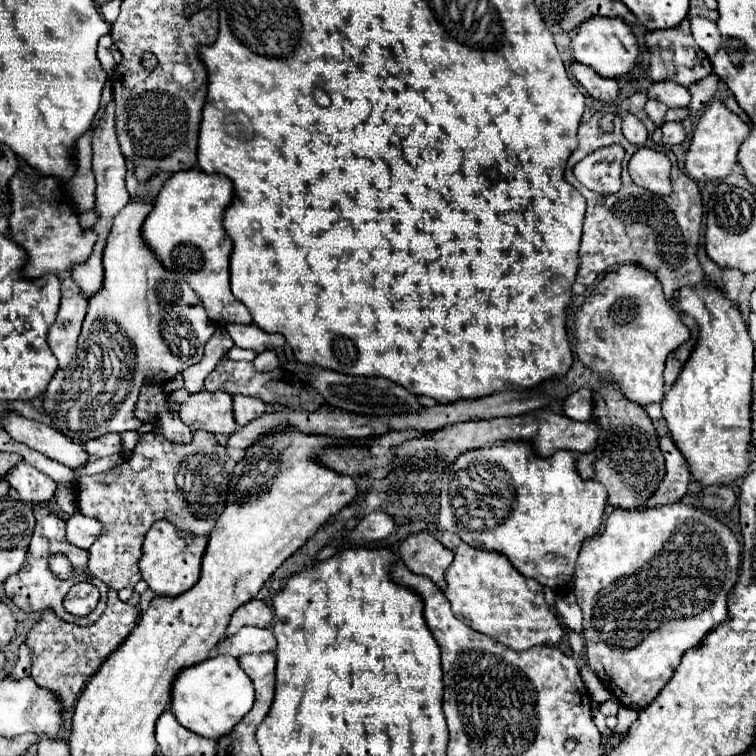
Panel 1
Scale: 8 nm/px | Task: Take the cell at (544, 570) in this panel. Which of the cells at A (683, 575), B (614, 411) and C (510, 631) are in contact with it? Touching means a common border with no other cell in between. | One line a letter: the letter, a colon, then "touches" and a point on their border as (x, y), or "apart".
A: touches (581, 548)
B: touches (591, 479)
C: touches (497, 553)

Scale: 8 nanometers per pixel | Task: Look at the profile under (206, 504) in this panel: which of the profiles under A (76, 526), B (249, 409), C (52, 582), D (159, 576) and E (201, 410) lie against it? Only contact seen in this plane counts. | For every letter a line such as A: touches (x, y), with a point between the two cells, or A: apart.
A: touches (95, 519)
B: apart
C: touches (93, 576)
D: touches (141, 549)
E: touches (204, 430)

